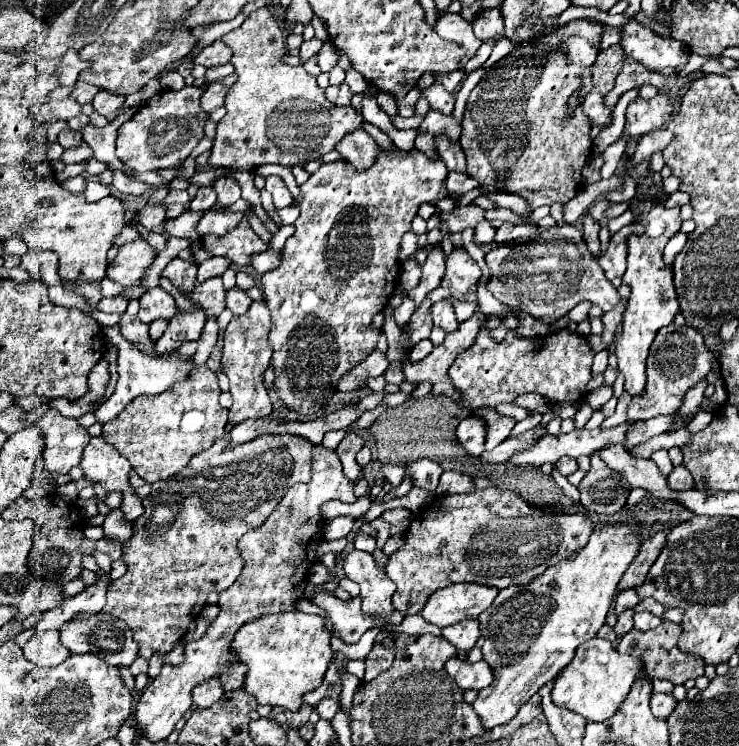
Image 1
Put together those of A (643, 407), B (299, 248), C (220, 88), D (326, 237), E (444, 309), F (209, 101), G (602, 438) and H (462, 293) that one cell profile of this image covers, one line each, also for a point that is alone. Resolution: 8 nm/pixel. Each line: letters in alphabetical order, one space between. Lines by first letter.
A
B D
C F
E
G
H

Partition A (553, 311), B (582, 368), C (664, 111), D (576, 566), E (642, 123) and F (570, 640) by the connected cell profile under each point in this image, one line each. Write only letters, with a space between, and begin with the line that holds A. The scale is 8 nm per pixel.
A
B
C E
D F

